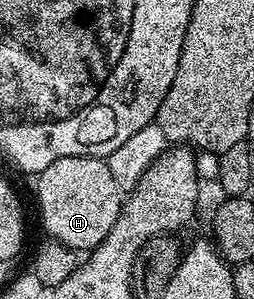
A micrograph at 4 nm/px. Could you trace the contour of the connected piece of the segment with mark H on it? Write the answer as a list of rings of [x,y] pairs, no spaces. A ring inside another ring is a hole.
[[[60,157],[41,171],[36,182],[39,214],[46,235],[72,250],[88,252],[99,245],[121,214],[123,194],[112,179],[106,159]]]

